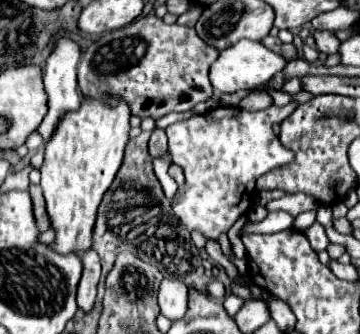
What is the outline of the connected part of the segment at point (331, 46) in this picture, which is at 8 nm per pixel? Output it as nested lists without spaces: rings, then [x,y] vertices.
[[[315,32],[317,50],[325,54],[335,54],[339,50],[339,40],[333,36],[333,32]]]

